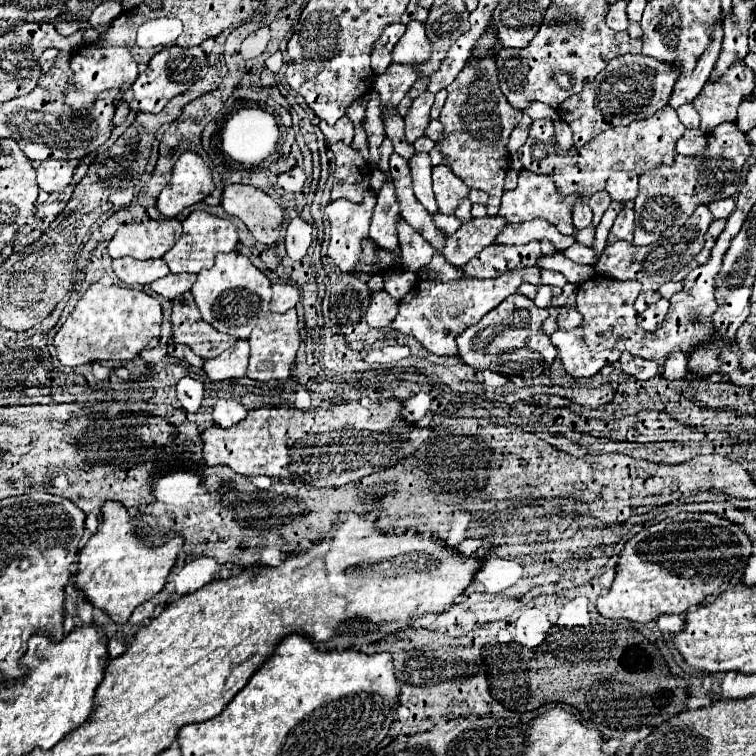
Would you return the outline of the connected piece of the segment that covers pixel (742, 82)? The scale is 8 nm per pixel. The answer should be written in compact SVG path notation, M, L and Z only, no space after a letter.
M743 61L731 65L717 81L709 81L695 97L693 105L701 115L701 131L709 135L717 125L735 121L737 107L755 89L755 77L751 69L745 69Z

